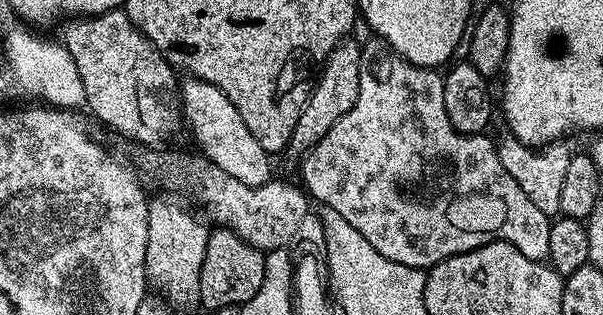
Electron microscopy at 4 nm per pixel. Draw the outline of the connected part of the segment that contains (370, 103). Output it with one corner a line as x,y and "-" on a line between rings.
370,39
370,42
362,45
360,95
352,111
348,111
348,115
344,115
340,123
336,123
336,127
332,127
332,131
328,131
328,135
324,135
324,139
318,141
313,149
301,158
303,181
301,184
305,192
317,204
319,201
319,206
344,215
344,219
348,219
348,223
352,223
352,227
356,227
356,231
360,231
360,235
364,235
364,239
368,239
368,243
372,243
372,247
376,247
376,251
380,251
384,259
404,263
404,267
429,271
436,263
452,255
467,253
493,241
508,243
524,255
528,255
528,259
545,262
550,256
548,231
552,224
551,218
546,217
544,211
540,211
540,207
536,207
536,203
532,203
532,199
528,199
528,195
520,191
516,179
512,179
512,175
504,171
504,163
500,163
500,155
495,142
493,140
490,142
488,138
489,136
486,135
471,135
456,131
456,127
452,125
448,117
448,107
444,105
444,77
438,69
426,69
422,65
413,65
412,62
404,60
403,57
393,52
385,41

